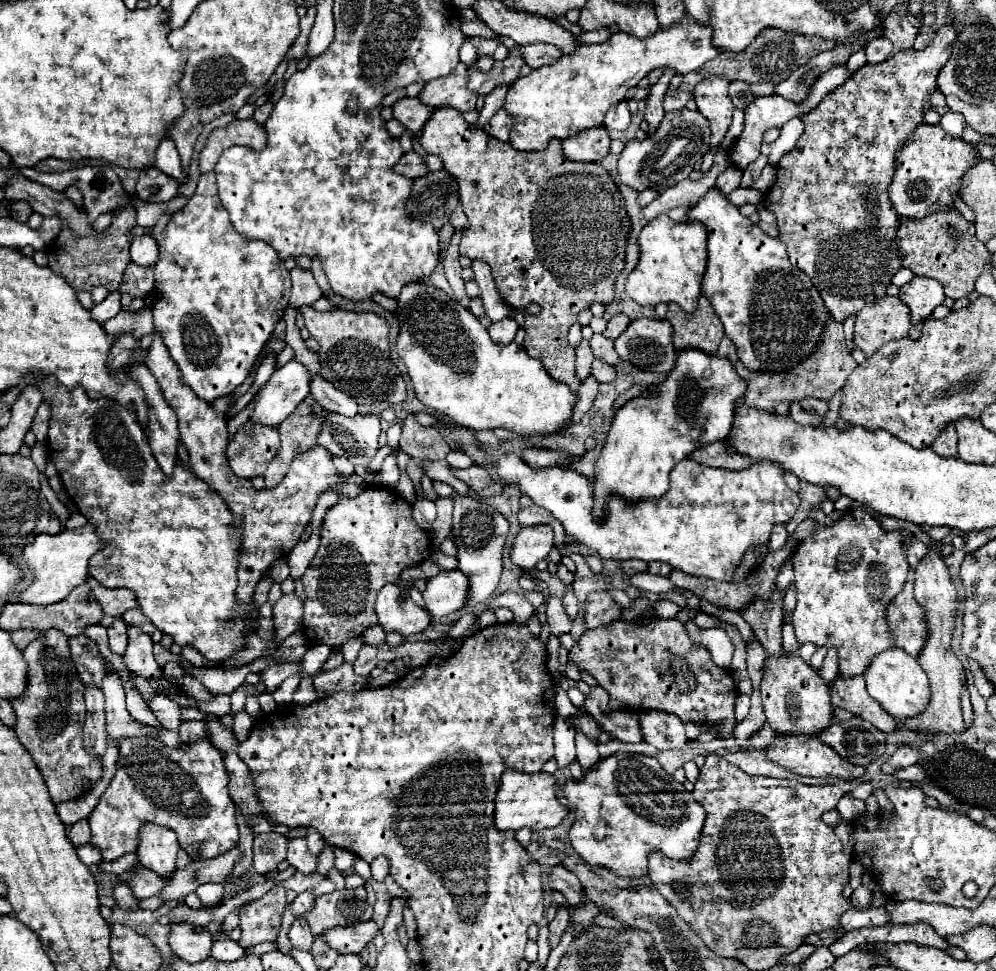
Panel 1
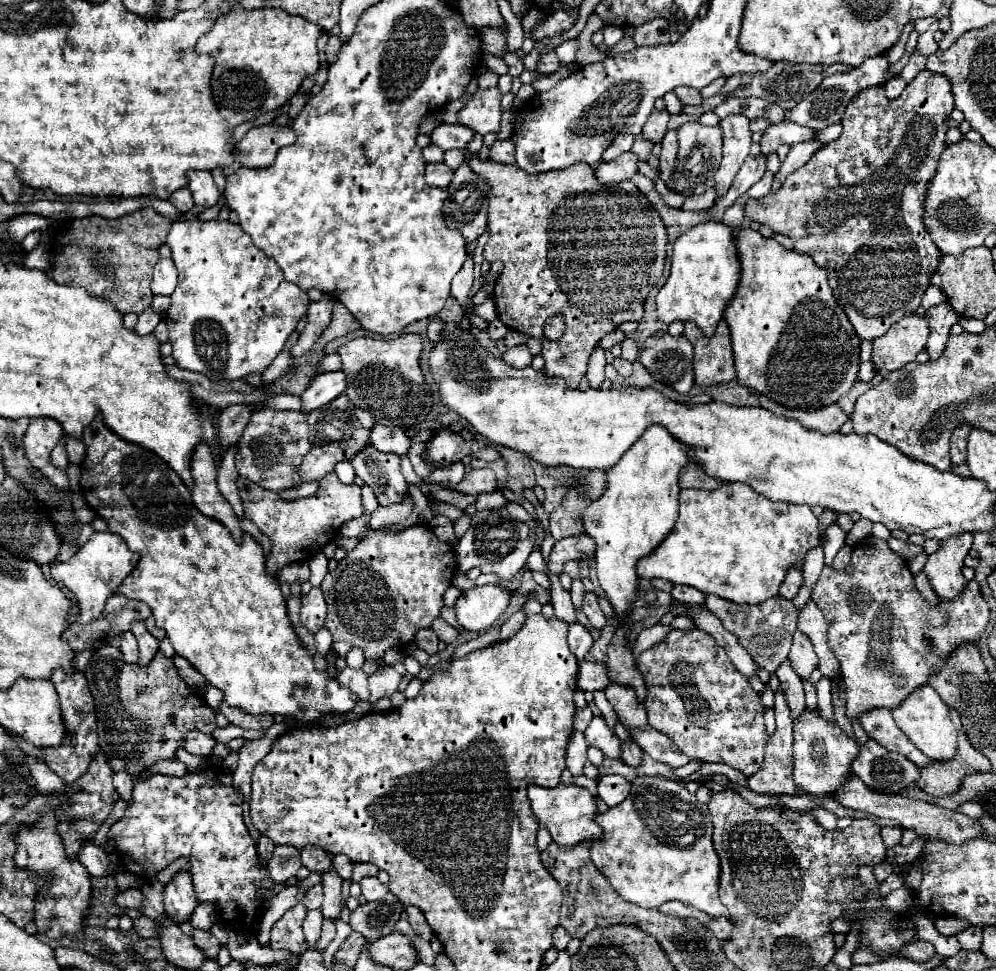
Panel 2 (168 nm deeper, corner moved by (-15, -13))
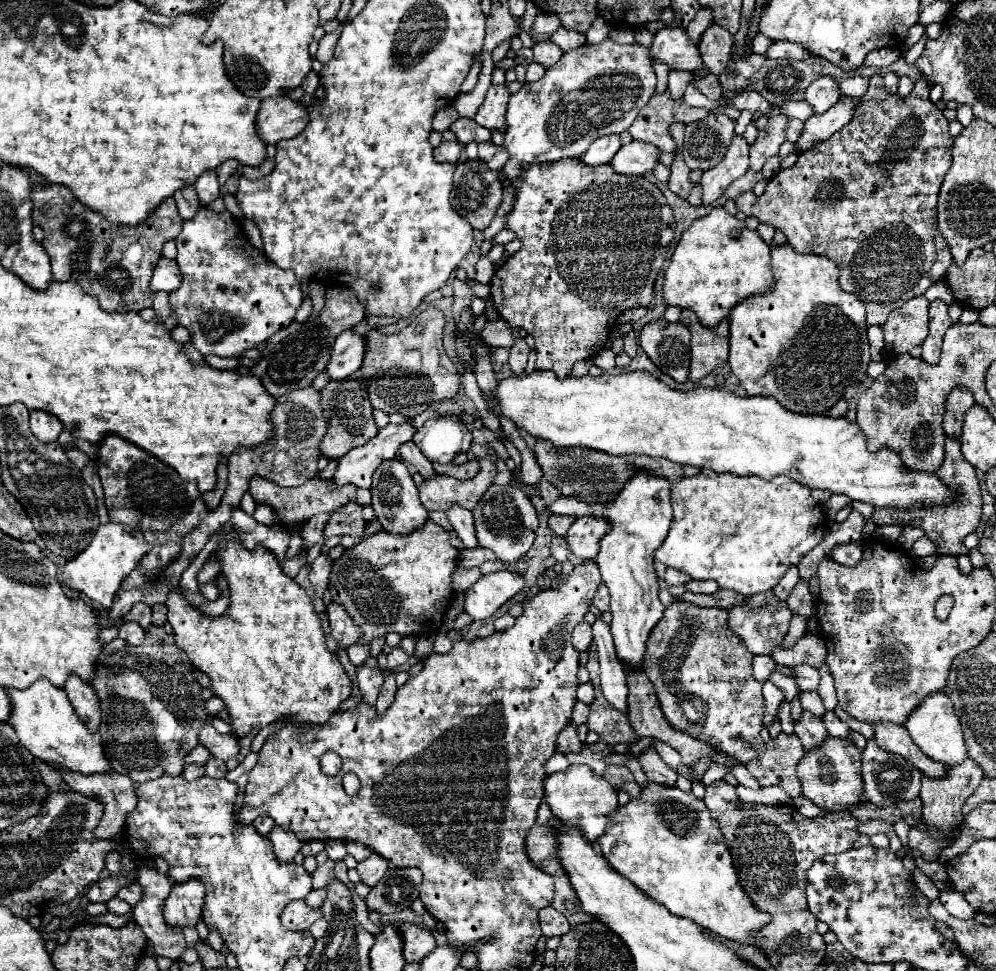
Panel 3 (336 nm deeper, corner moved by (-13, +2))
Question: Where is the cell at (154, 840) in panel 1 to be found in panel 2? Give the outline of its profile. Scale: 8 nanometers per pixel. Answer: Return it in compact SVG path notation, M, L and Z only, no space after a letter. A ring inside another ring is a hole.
M189 871L175 873L173 879L165 885L167 913L173 915L177 923L183 923L183 921L189 921L195 905L197 905L197 899L191 883L191 873Z

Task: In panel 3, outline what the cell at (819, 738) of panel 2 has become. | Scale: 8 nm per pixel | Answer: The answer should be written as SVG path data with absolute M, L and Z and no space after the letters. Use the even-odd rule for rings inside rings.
M829 738L823 748L809 752L801 758L797 774L803 786L803 796L825 812L841 812L857 806L863 800L863 780L861 780L861 750L855 748L851 740Z

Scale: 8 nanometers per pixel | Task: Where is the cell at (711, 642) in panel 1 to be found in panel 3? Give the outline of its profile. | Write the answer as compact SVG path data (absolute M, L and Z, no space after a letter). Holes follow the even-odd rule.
M773 682L763 684L763 700L765 700L765 714L763 714L763 726L771 726L779 720L779 710L785 700L783 690L779 690Z

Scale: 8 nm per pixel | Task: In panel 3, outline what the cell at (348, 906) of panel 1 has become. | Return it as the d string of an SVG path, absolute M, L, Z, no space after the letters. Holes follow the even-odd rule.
M397 868L387 870L385 878L377 886L373 886L367 896L369 910L377 910L379 914L393 914L409 908L421 890L423 874L419 868Z

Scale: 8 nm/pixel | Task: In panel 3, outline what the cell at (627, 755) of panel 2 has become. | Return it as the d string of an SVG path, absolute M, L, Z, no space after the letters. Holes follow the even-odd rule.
M647 748L639 756L639 762L647 778L651 780L651 784L643 788L641 798L633 798L627 806L621 806L613 814L609 814L607 830L599 840L603 856L619 874L623 874L627 880L631 880L637 888L641 888L659 904L667 906L675 916L685 916L701 924L703 928L719 934L721 938L735 940L739 944L757 946L757 938L753 934L763 926L767 926L771 922L771 916L759 910L747 896L745 888L741 886L741 880L733 866L731 852L721 834L719 822L709 818L709 810L705 802L697 800L693 792L683 792L679 788L661 788L661 786L677 784L677 772L669 768L653 748Z

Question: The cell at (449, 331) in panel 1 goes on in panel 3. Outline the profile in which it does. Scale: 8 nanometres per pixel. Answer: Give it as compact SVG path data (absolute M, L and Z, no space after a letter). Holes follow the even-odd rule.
M533 372L533 374L521 374L521 376L509 376L505 380L501 380L497 384L497 394L495 400L489 400L489 408L495 414L503 414L507 418L511 418L519 428L527 430L531 436L535 438L543 438L553 442L557 448L567 448L567 446L581 446L581 448L593 448L593 450L601 450L601 452L609 452L611 456L623 456L623 454L645 454L651 458L667 458L675 464L689 464L689 466L697 466L697 468L711 468L715 472L729 472L729 474L737 474L737 476L759 476L759 478L773 478L773 476L787 476L791 480L797 480L801 484L807 484L809 488L825 488L831 490L833 494L845 494L851 500L861 500L861 502L869 502L875 508L883 508L883 506L895 506L895 508L903 508L909 510L913 508L913 504L923 504L923 506L931 506L931 504L949 504L953 492L949 488L945 488L945 484L941 484L941 480L937 480L935 474L923 474L923 472L909 472L909 468L905 468L901 464L901 460L897 460L897 454L889 452L887 448L883 448L881 452L869 454L867 444L865 444L865 434L861 432L861 428L857 428L857 424L851 424L845 418L831 418L831 416L801 416L795 412L785 412L785 408L781 408L777 404L777 400L773 398L763 398L763 396L737 396L729 390L723 388L695 388L691 392L681 392L681 390L673 390L667 384L663 384L661 380L657 380L653 374L649 372L629 372L629 374L619 374L619 376L609 376L609 374L601 374L597 378L593 376L583 376L583 378L563 378L559 380L553 372Z

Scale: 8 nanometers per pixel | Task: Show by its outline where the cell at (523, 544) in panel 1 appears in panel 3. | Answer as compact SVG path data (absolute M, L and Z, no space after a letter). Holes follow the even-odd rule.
M579 516L569 528L565 540L575 556L581 560L593 560L599 552L599 540L611 530L611 522L601 516Z

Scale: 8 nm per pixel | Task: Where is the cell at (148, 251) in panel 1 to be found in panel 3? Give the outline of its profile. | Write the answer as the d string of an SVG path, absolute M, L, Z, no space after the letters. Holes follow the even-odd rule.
M161 258L157 262L157 270L153 272L151 290L153 292L173 292L181 286L181 272L175 260Z

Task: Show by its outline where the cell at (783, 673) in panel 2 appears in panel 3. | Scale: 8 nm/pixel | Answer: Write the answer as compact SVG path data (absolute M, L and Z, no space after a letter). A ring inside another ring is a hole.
M803 712L801 720L795 722L795 732L797 732L799 740L803 742L805 752L819 748L829 738L829 732L827 732L823 720L815 718L811 712Z

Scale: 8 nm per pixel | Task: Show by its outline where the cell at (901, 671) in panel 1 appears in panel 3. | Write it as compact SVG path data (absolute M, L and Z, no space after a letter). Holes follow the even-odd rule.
M943 692L927 696L925 702L921 704L921 708L917 708L917 712L913 712L913 716L909 716L905 728L909 730L913 742L921 748L921 752L935 762L941 762L945 766L957 766L969 758L959 718L955 716L951 700Z

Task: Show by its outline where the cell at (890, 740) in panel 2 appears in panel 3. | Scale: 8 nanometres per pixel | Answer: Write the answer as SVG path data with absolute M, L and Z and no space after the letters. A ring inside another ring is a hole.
M877 724L875 742L881 750L887 750L891 754L897 754L897 756L909 760L923 776L929 776L929 778L947 776L947 768L943 764L937 764L935 760L929 760L917 748L917 744L913 744L909 732L897 724Z

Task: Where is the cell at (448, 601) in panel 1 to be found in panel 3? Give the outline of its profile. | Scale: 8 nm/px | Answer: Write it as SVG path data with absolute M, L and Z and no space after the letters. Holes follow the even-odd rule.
M511 572L485 574L465 592L465 612L475 620L485 620L493 616L505 602L509 602L517 592L527 586L525 578Z

